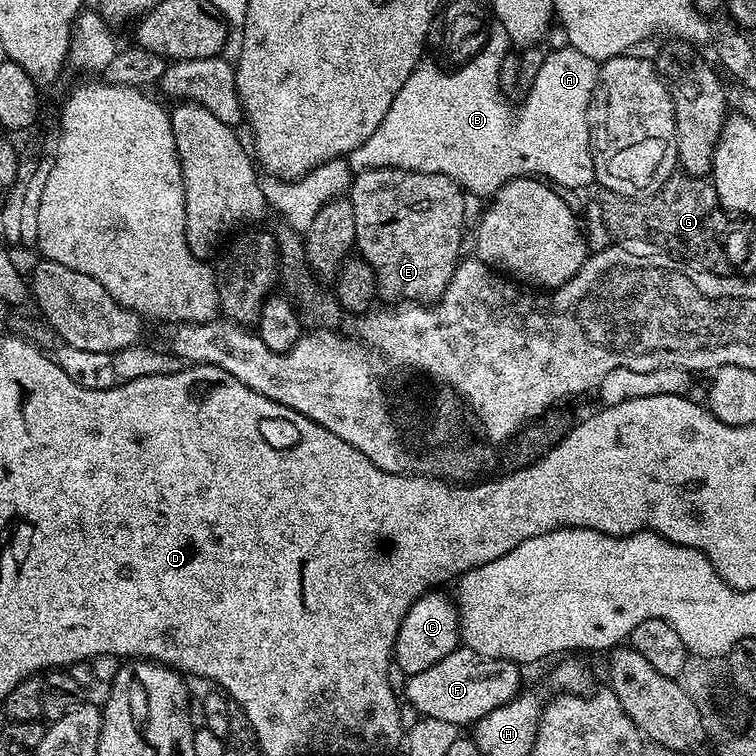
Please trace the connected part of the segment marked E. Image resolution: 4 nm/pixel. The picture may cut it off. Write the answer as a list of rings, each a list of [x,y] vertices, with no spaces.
[[[371,168],[355,173],[350,199],[354,206],[355,251],[376,272],[379,295],[385,296],[388,302],[415,302],[425,306],[439,300],[462,259],[464,189],[442,174],[411,172],[401,168]]]

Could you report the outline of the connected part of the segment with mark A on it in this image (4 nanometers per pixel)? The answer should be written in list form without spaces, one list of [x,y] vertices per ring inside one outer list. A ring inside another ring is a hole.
[[[563,47],[545,55],[542,69],[530,81],[532,89],[524,105],[510,113],[510,118],[517,116],[520,122],[508,136],[510,148],[504,150],[502,164],[517,173],[512,174],[512,180],[530,176],[543,178],[561,189],[584,188],[596,179],[592,157],[594,132],[588,110],[598,88],[599,63],[577,48]]]

